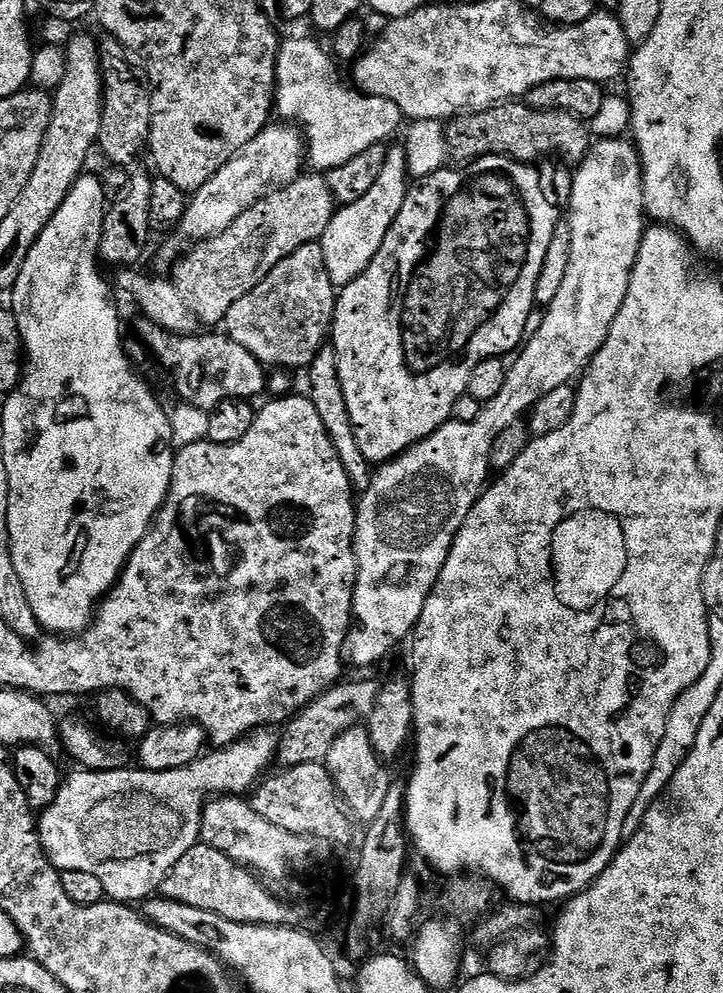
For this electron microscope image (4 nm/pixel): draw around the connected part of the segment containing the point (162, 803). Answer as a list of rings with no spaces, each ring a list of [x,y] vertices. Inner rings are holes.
[[[250,734],[234,744],[221,747],[219,750],[212,750],[216,752],[209,751],[207,754],[201,756],[199,760],[195,760],[190,766],[179,768],[178,770],[170,770],[169,772],[146,772],[143,770],[135,770],[136,772],[124,772],[125,770],[78,770],[80,772],[74,773],[69,780],[67,777],[67,779],[61,783],[60,789],[58,790],[58,798],[56,798],[48,808],[43,809],[42,815],[38,820],[40,840],[44,843],[44,851],[47,852],[48,856],[52,859],[52,865],[60,872],[81,871],[87,874],[94,874],[95,877],[102,880],[106,897],[111,898],[113,901],[136,902],[132,900],[138,900],[138,902],[144,902],[148,900],[149,897],[163,885],[165,878],[172,873],[172,868],[178,862],[178,858],[182,858],[182,854],[186,854],[186,850],[190,850],[196,844],[201,843],[200,824],[204,821],[204,809],[209,803],[210,798],[219,797],[221,794],[244,794],[244,791],[247,793],[249,789],[269,771],[269,769],[267,770],[267,762],[259,760],[259,758],[252,753],[258,751],[260,748],[259,742],[255,740],[256,738],[255,735]]]

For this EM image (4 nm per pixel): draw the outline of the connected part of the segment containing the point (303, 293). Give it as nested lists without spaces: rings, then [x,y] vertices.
[[[319,242],[307,244],[294,250],[290,258],[282,258],[250,294],[242,294],[224,315],[222,328],[265,366],[308,370],[329,339],[337,295],[338,285],[330,278],[322,246]]]

